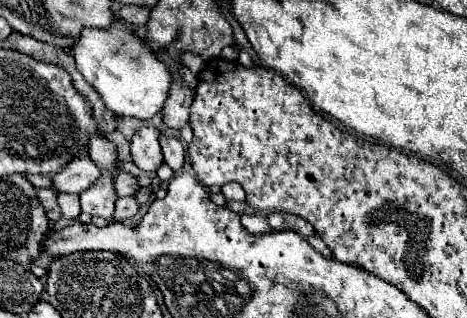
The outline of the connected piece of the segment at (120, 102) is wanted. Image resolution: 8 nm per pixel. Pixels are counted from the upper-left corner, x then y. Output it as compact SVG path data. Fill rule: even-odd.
M115 18L111 28L105 30L83 28L79 38L67 48L67 54L75 60L87 84L99 92L103 106L115 116L147 120L163 110L171 86L171 72L167 72L167 66L157 56L151 56L151 52L143 48L143 38L139 38L125 20Z

